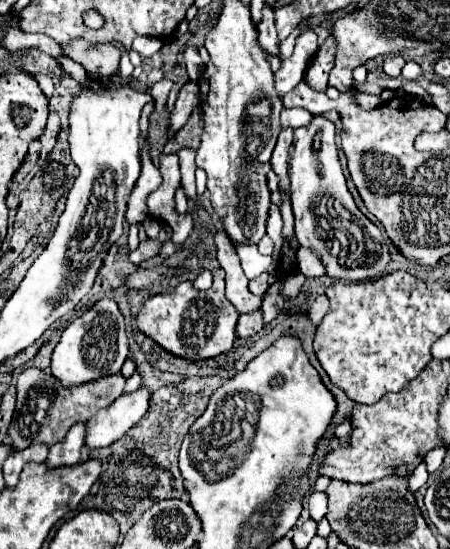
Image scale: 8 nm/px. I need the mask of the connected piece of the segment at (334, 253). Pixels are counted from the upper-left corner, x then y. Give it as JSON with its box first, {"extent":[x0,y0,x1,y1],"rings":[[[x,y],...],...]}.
{"extent":[289,115,389,281],"rings":[[[313,115],[307,127],[293,131],[289,155],[291,203],[295,213],[297,239],[323,259],[327,275],[337,281],[367,281],[387,273],[389,251],[381,243],[381,229],[375,227],[355,205],[335,145],[335,125],[323,115]]]}

